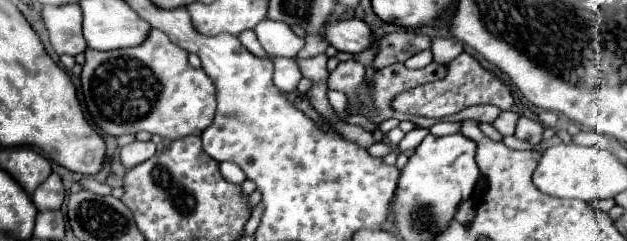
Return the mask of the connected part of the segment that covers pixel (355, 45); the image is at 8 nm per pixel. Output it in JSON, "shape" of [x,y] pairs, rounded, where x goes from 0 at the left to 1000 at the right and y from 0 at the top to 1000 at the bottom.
{"shape":[[[573,75],[544,83],[544,91],[525,91],[518,108],[515,141],[528,191],[534,191],[544,216],[579,216],[595,191],[595,124]]]}

